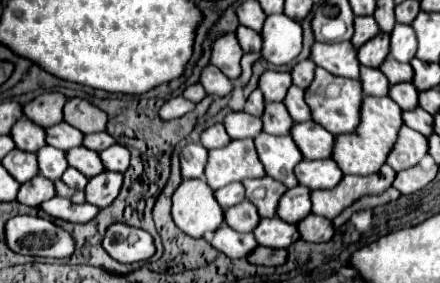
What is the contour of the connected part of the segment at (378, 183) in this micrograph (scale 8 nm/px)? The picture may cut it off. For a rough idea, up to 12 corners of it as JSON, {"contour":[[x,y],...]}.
{"contour":[[396,171],[344,175],[334,189],[312,191],[312,213],[334,219],[362,195],[382,193]]}

